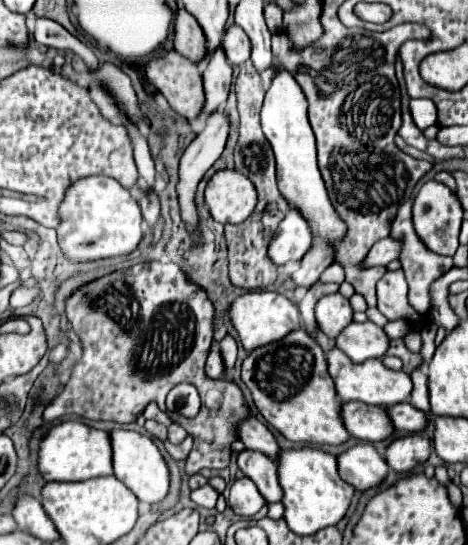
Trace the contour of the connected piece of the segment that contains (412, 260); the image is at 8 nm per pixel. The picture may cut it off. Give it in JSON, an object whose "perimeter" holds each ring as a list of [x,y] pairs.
{"perimeter":[[[408,200],[400,206],[398,210],[398,216],[394,218],[392,222],[392,238],[398,238],[404,242],[402,246],[402,254],[400,254],[400,262],[402,262],[402,270],[406,274],[406,280],[408,280],[408,302],[410,306],[418,312],[418,314],[426,314],[428,306],[430,306],[430,294],[428,294],[428,288],[430,284],[442,276],[444,272],[448,272],[452,268],[452,258],[446,258],[446,256],[440,256],[432,250],[428,250],[428,246],[424,246],[424,242],[420,242],[420,236],[416,234],[414,226],[412,226],[412,202],[414,200]]]}

